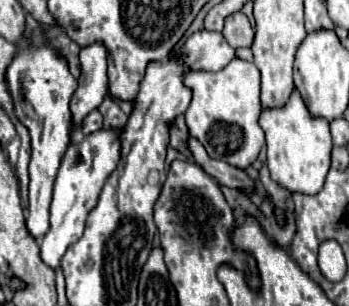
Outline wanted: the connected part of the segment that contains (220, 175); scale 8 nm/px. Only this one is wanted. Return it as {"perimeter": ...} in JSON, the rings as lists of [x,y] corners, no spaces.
{"perimeter":[[[187,137],[187,147],[189,147],[195,163],[201,165],[217,183],[227,185],[227,187],[239,187],[239,189],[251,191],[253,181],[247,177],[247,173],[243,169],[227,165],[225,161],[219,161],[219,159],[211,159],[207,155],[207,151],[203,149],[203,145],[199,141],[195,141],[195,137]]]}

